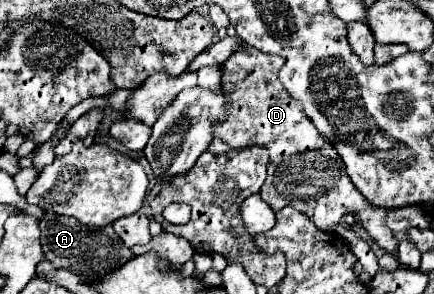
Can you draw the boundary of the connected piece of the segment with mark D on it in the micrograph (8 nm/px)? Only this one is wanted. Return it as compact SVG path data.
M241 44L241 48L221 64L227 118L213 126L213 138L223 140L229 148L263 146L269 150L271 160L267 180L259 194L273 210L293 206L325 232L331 232L343 214L357 212L369 236L383 250L397 254L397 242L393 240L391 230L385 226L387 210L369 204L363 194L359 194L343 170L343 162L331 142L327 142L327 138L315 130L313 122L303 114L299 102L293 102L293 98L287 94L285 86L277 78L283 62L283 56L265 54Z

